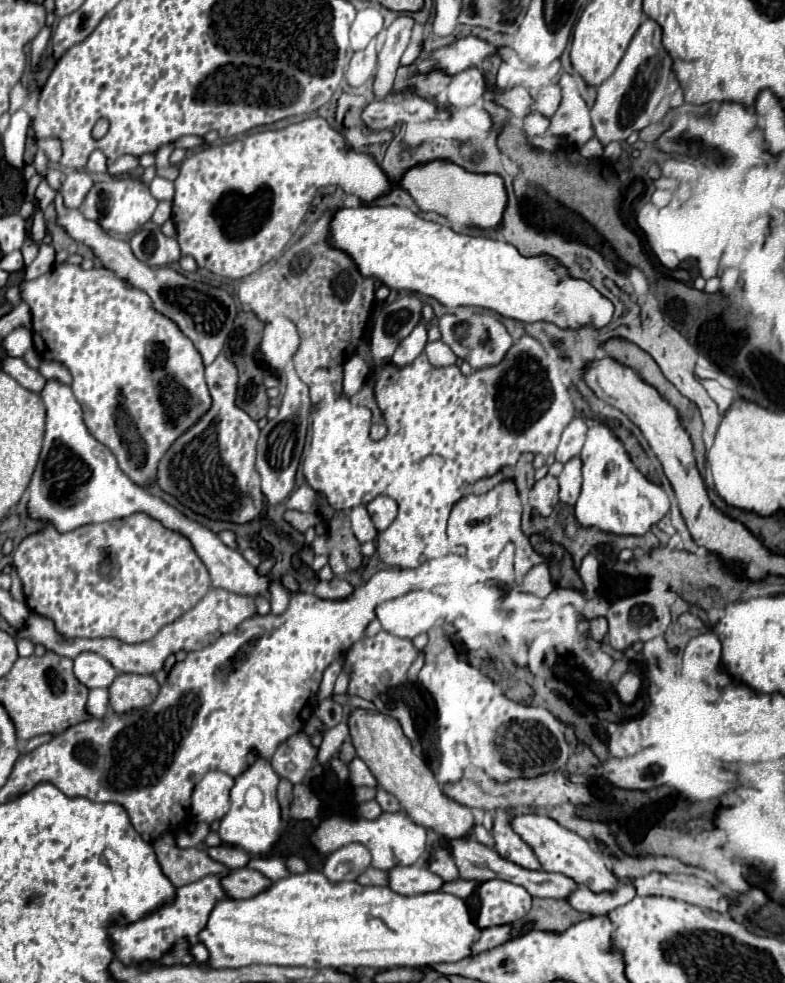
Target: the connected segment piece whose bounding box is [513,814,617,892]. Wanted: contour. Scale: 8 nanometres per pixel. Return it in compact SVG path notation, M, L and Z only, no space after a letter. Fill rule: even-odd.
M541 814L515 816L513 818L513 828L533 848L533 852L539 858L543 870L547 870L547 872L563 872L565 876L575 876L575 880L579 880L579 884L589 886L593 892L601 892L601 890L611 892L611 890L615 890L617 878L611 872L609 860L599 852L599 848L595 844L583 840L575 832L559 826L549 816L541 816Z

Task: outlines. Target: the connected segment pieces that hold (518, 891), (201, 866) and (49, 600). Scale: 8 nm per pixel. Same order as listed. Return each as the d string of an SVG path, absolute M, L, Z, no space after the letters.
M485 880L475 890L481 900L481 910L477 916L479 928L513 924L531 908L531 896L523 886L507 880Z
M171 834L159 836L159 840L153 842L157 860L165 872L165 876L179 888L191 882L201 880L203 876L215 874L223 876L223 872L229 872L219 862L211 860L205 850L199 848L179 848L175 844L175 838Z
M137 512L137 514L131 514L127 516L125 520L111 520L111 522L103 522L103 524L87 524L83 528L77 528L75 532L67 532L67 534L59 534L55 532L55 528L47 526L43 528L41 532L37 534L31 534L27 536L19 548L15 550L13 554L13 566L23 582L23 590L25 590L25 599L18 601L26 601L27 606L39 614L39 616L45 616L49 620L55 622L55 630L65 636L65 638L107 638L107 636L113 636L121 642L127 642L127 644L139 644L139 642L147 642L151 640L163 626L175 622L179 616L183 616L187 610L191 610L211 588L211 578L209 578L209 572L205 572L205 564L201 562L201 558L195 554L193 546L189 544L189 538L185 538L183 534L175 532L175 530L169 530L165 528L159 520L151 518L149 514L145 512Z

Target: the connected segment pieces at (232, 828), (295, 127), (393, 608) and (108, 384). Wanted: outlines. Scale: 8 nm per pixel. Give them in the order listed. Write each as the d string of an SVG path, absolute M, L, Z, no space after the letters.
M263 758L255 760L255 764L247 772L243 772L239 778L235 778L235 786L231 790L231 810L221 820L221 828L219 828L221 842L239 846L253 856L267 854L275 846L275 842L279 840L279 836L283 832L281 808L279 808L277 796L275 796L277 784L279 784L279 776L271 768L271 764Z
M307 118L303 122L297 122L297 124L291 124L283 130L251 130L249 136L245 138L239 138L239 140L233 140L233 142L225 142L225 144L219 144L219 146L205 146L201 148L199 152L191 154L189 158L185 158L181 164L179 164L179 176L175 178L175 196L173 196L173 222L175 222L175 228L177 228L177 242L179 242L179 248L183 254L187 256L193 256L197 266L199 268L207 268L211 270L213 274L219 274L219 276L225 276L225 278L243 278L251 272L257 272L263 264L267 264L269 260L273 260L275 256L279 256L285 248L285 244L291 240L291 236L295 234L297 226L301 224L305 212L309 210L311 206L311 200L317 192L317 188L321 186L329 186L329 184L335 184L335 186L341 186L347 194L355 194L359 196L363 202L371 202L375 200L377 196L381 194L387 194L391 190L391 184L389 184L389 178L383 174L383 170L379 168L379 164L373 160L373 156L369 154L361 154L361 152L355 152L347 146L345 138L327 124L327 120L323 118Z
M413 590L375 608L383 630L399 638L415 638L439 622L439 598L429 590Z
M55 264L47 274L35 280L23 280L19 288L31 308L35 350L43 360L55 360L69 368L73 376L71 392L83 406L89 432L111 448L121 470L135 484L145 486L157 480L158 463L165 452L211 408L211 394L203 376L205 366L191 340L171 320L151 308L145 292L127 288L107 268L83 270L73 264Z

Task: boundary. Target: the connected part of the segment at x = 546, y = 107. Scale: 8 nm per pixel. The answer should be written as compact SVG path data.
M547 84L547 86L543 86L539 90L537 112L551 118L557 112L559 104L561 104L561 88L559 88L559 84Z

